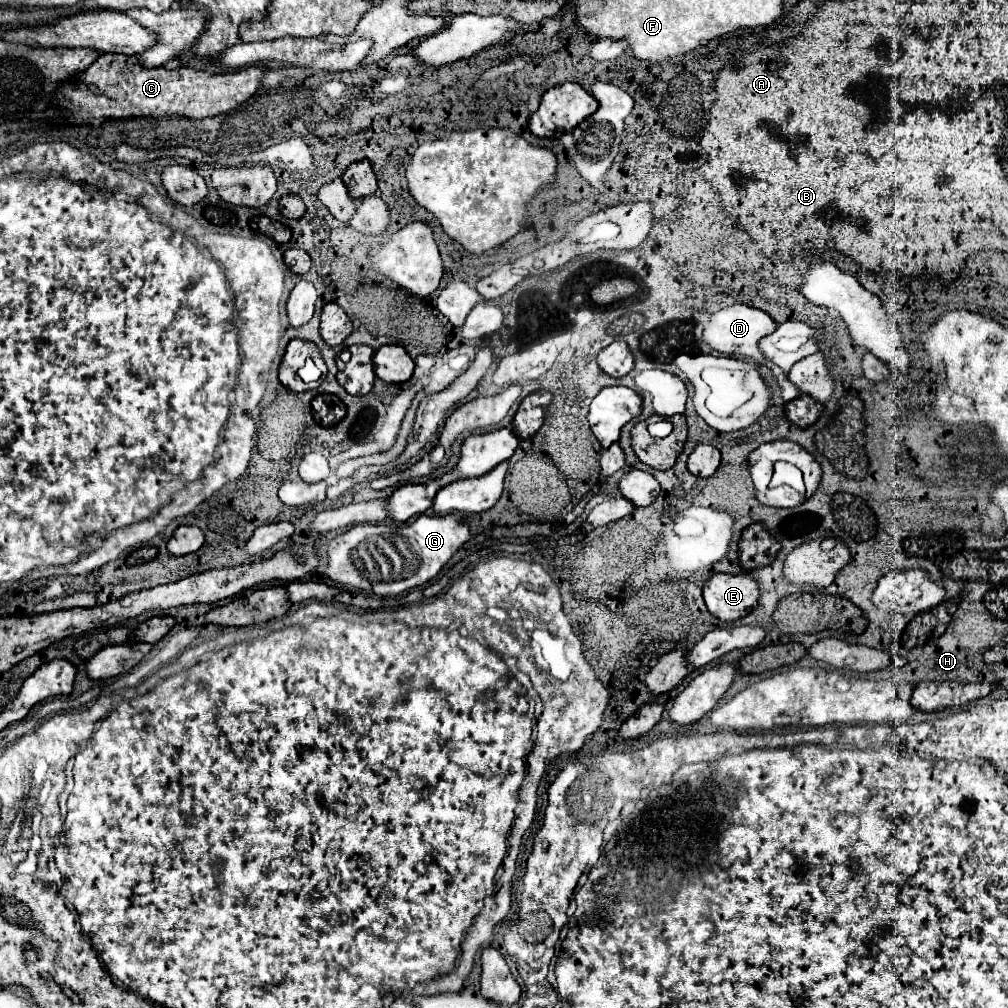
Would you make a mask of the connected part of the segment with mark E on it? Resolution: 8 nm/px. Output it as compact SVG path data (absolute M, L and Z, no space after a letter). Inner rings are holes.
M712 574L704 586L704 600L712 616L722 622L734 622L756 606L758 588L750 574Z

